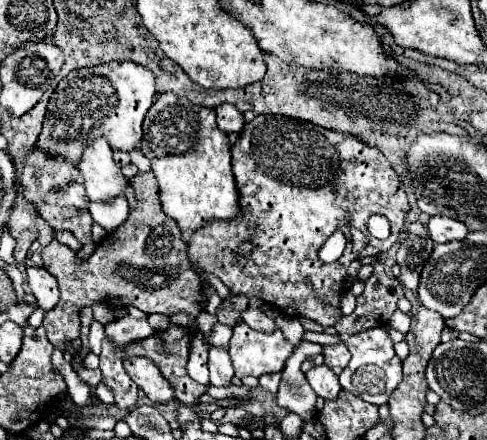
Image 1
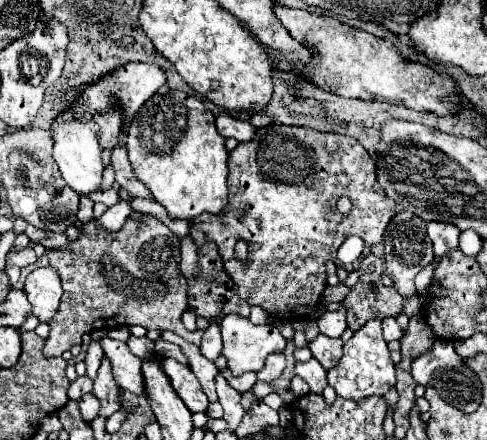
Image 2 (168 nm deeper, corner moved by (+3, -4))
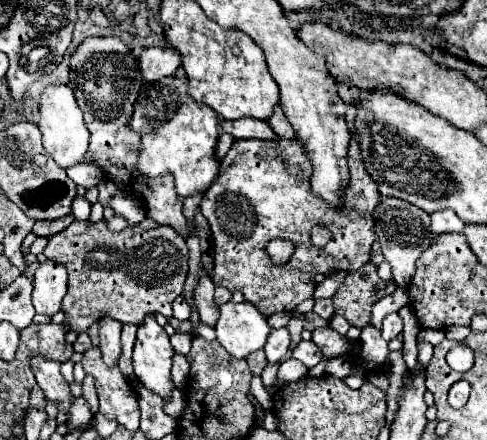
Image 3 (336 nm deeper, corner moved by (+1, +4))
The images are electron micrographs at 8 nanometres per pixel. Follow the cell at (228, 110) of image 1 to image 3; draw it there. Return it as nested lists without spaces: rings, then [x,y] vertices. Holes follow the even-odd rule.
[[[238,118],[238,120],[222,120],[222,132],[232,134],[234,138],[258,138],[258,140],[274,140],[276,134],[264,120],[254,118]]]

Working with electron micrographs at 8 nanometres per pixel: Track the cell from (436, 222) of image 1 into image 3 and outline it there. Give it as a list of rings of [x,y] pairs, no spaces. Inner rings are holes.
[[[452,210],[434,212],[430,218],[432,218],[432,234],[434,236],[446,234],[446,232],[462,232],[464,230],[464,222]]]

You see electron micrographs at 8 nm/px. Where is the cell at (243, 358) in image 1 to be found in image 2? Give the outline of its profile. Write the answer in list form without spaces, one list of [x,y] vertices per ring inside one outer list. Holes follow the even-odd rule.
[[[226,314],[220,320],[220,330],[222,330],[222,354],[228,360],[228,368],[232,370],[234,376],[240,376],[244,372],[258,372],[264,366],[264,360],[272,352],[282,352],[286,346],[286,338],[280,336],[280,330],[272,324],[252,324],[248,318],[240,314]]]

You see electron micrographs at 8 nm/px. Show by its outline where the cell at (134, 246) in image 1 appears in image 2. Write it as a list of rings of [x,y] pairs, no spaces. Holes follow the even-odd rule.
[[[148,218],[144,222],[128,220],[118,232],[108,232],[96,220],[90,220],[80,228],[78,240],[68,242],[58,250],[46,250],[46,256],[50,266],[60,272],[64,288],[60,308],[48,322],[52,330],[44,346],[46,356],[62,356],[62,352],[70,350],[74,344],[82,344],[82,336],[86,332],[134,324],[144,328],[170,330],[196,346],[202,342],[202,332],[188,332],[180,320],[182,312],[188,308],[186,278],[182,278],[180,272],[180,240],[164,222],[156,218]]]

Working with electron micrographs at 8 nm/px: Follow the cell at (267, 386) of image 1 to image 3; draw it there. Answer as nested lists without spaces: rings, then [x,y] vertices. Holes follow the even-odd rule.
[[[286,328],[272,330],[270,336],[268,336],[268,340],[266,340],[266,346],[264,346],[268,364],[282,362],[282,358],[288,352],[288,346],[290,346],[290,334],[288,334],[288,330]]]

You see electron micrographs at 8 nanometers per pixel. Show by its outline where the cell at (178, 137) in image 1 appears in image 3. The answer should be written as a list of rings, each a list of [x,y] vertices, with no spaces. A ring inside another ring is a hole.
[[[172,76],[144,84],[134,104],[134,114],[128,126],[140,136],[138,170],[150,178],[172,174],[178,196],[188,198],[194,194],[204,194],[210,184],[218,178],[218,114],[214,114],[210,106],[196,102],[188,94],[188,84],[184,80]]]

